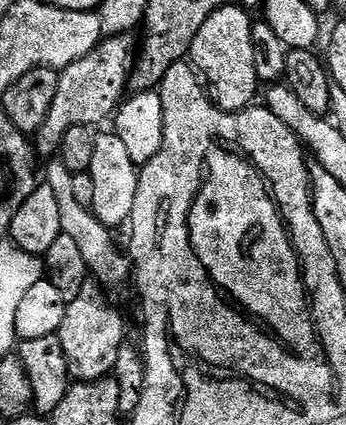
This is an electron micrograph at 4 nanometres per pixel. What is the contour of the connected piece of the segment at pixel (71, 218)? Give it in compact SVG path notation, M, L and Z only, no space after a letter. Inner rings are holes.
M57 159L50 162L47 169L45 183L53 187L53 195L57 195L57 208L61 211L61 227L65 235L71 236L77 242L78 249L81 250L81 256L84 257L88 270L95 275L98 284L103 287L107 285L119 285L122 281L130 282L133 277L133 266L131 258L126 252L119 250L119 245L115 242L112 230L101 219L97 219L90 209L81 207L77 203L77 198L73 192L73 179L75 174L69 172L65 163Z

